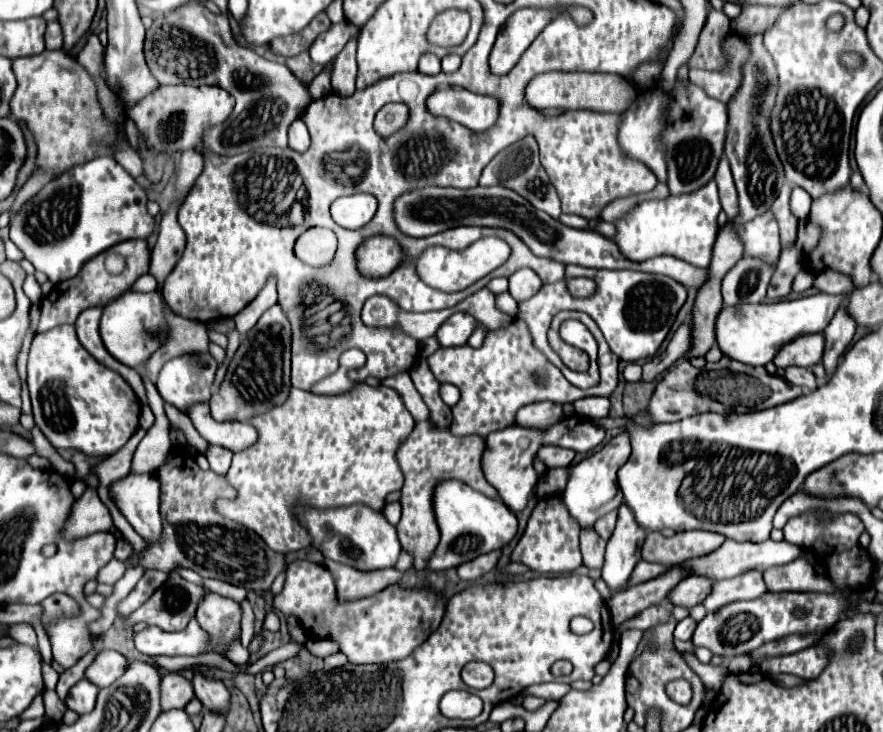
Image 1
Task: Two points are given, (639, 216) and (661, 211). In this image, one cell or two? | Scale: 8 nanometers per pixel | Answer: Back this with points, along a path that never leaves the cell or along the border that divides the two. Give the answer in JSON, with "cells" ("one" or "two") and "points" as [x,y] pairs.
{"cells":"one","points":[[655,220]]}

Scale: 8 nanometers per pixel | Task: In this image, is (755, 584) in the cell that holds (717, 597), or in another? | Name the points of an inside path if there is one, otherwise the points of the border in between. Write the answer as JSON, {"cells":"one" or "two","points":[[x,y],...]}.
{"cells":"one","points":[[737,594]]}

